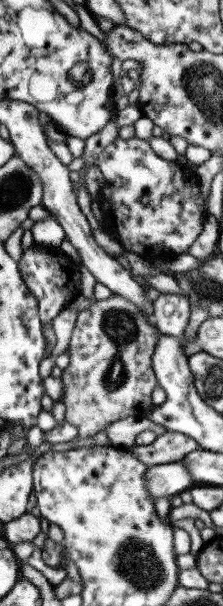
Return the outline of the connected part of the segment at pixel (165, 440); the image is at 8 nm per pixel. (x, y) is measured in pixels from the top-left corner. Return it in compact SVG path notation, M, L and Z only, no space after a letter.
M166 431L148 446L133 445L127 450L134 459L150 467L181 461L186 454L197 448L199 448L197 443L190 436Z

